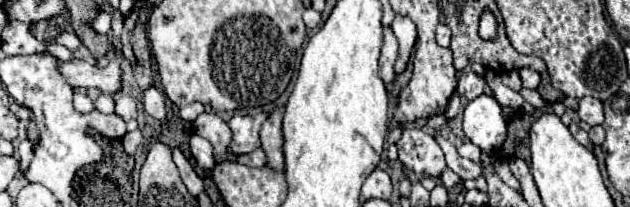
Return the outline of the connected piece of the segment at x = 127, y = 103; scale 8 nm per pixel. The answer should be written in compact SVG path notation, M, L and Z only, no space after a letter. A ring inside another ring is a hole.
M128 95L116 97L116 115L120 115L124 121L130 121L136 117L136 99Z

